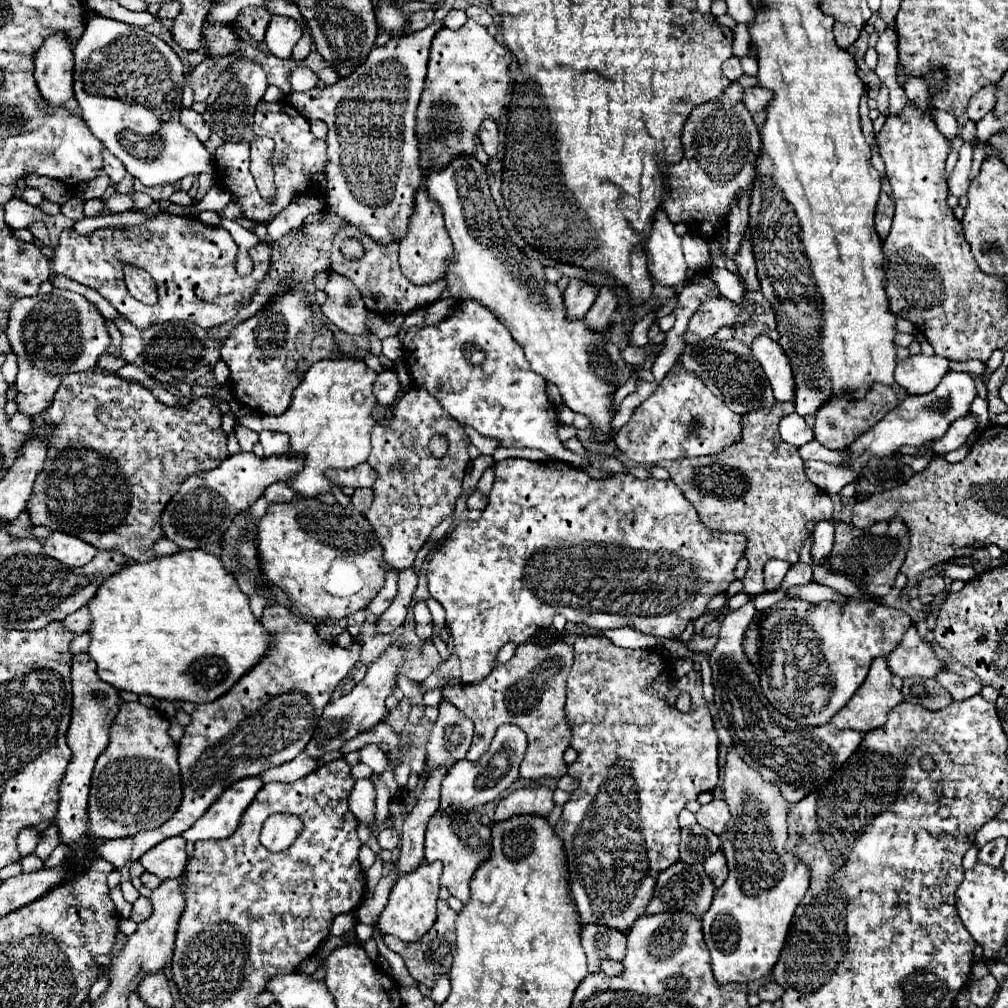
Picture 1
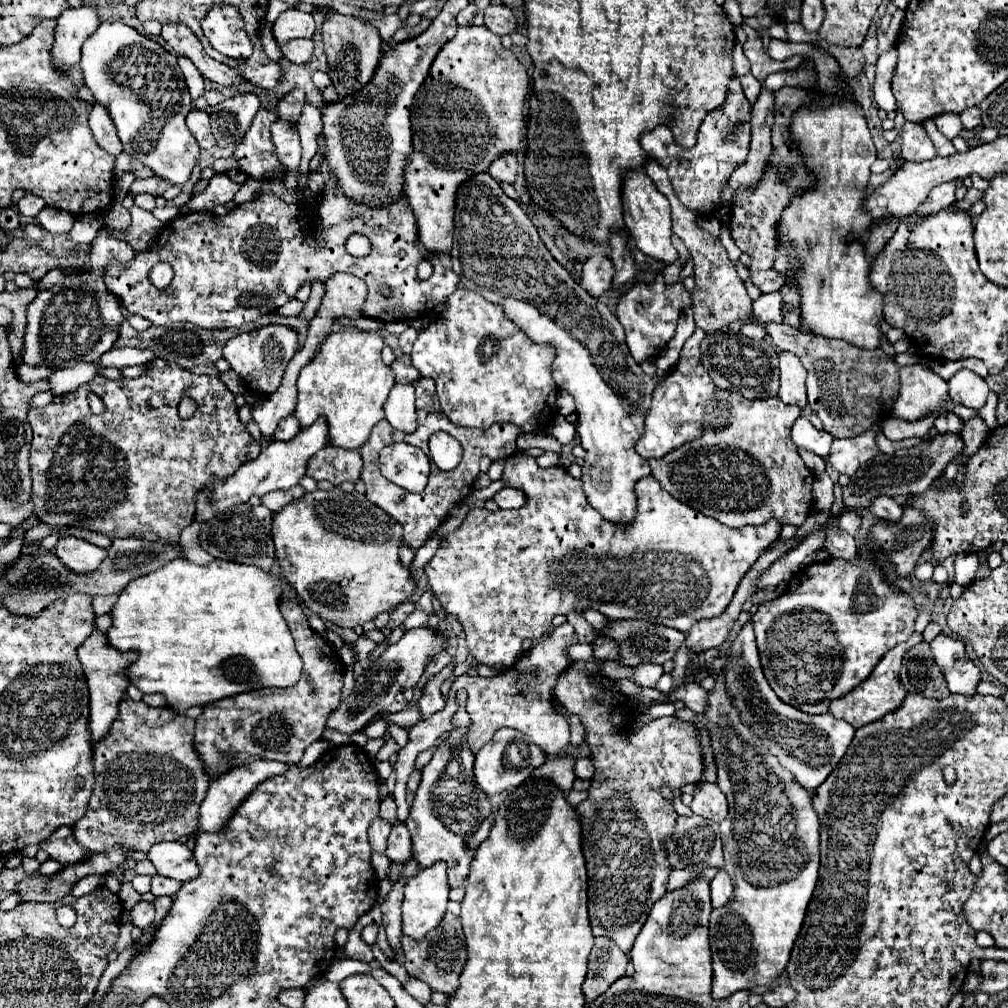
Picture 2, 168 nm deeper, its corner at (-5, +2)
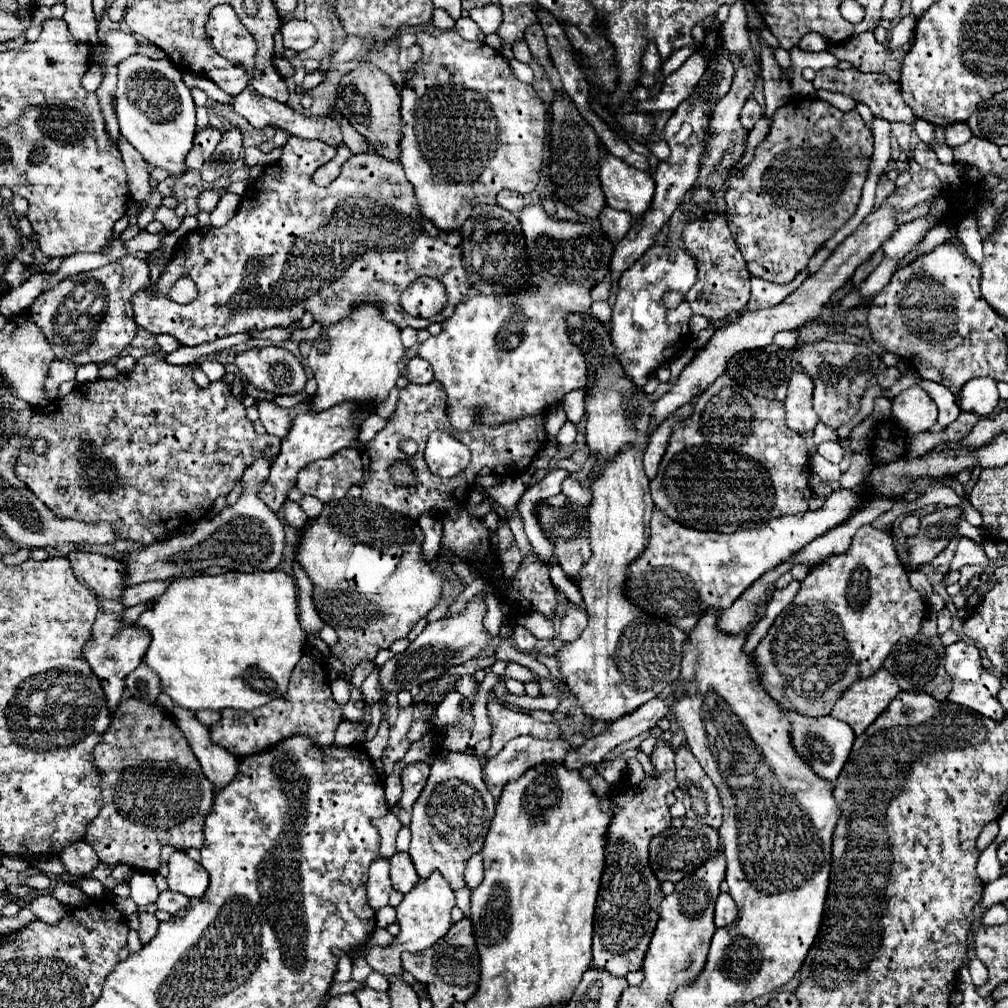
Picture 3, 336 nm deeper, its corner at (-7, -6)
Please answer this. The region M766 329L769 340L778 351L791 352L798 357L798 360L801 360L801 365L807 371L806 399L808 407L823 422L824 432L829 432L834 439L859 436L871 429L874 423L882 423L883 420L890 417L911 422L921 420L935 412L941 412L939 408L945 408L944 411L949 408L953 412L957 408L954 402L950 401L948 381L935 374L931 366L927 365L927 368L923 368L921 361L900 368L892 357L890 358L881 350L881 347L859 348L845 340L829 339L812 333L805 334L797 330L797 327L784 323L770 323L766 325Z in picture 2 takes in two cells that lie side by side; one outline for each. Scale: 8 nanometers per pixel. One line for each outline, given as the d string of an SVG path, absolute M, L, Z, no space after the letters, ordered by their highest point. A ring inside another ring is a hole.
M770 323L766 329L769 340L778 351L791 352L801 360L807 371L808 407L823 422L824 432L829 432L834 439L859 436L874 423L892 417L893 402L900 388L900 366L881 347L859 348L845 340L805 334L784 323Z
M919 361L915 364L910 364L910 366L900 368L900 388L897 398L893 402L892 417L911 422L921 420L935 412L941 412L939 408L945 408L944 411L949 408L949 410L955 412L957 406L950 401L948 381L935 374L931 366L927 365L927 368L923 368L921 363L923 362Z

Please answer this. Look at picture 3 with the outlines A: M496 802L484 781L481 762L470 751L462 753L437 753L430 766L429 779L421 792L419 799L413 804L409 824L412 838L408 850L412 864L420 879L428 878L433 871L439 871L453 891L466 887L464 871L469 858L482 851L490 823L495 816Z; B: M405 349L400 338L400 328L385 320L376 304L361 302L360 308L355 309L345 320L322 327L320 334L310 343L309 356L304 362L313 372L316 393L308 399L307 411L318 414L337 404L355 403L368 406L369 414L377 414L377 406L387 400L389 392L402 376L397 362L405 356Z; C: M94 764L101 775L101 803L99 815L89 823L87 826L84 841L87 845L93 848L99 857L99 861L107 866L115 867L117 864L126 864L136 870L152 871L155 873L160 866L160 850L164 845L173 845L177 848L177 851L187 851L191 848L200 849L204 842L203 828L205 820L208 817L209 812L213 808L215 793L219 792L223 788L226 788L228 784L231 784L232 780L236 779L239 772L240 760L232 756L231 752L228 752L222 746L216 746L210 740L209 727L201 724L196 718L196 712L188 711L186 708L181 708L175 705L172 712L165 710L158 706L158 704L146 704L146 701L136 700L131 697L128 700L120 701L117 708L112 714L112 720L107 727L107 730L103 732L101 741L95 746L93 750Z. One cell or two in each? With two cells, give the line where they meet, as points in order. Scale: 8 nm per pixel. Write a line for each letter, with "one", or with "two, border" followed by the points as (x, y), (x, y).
A: one
B: one
C: two, border (171, 712), (174, 722), (185, 736), (214, 793)

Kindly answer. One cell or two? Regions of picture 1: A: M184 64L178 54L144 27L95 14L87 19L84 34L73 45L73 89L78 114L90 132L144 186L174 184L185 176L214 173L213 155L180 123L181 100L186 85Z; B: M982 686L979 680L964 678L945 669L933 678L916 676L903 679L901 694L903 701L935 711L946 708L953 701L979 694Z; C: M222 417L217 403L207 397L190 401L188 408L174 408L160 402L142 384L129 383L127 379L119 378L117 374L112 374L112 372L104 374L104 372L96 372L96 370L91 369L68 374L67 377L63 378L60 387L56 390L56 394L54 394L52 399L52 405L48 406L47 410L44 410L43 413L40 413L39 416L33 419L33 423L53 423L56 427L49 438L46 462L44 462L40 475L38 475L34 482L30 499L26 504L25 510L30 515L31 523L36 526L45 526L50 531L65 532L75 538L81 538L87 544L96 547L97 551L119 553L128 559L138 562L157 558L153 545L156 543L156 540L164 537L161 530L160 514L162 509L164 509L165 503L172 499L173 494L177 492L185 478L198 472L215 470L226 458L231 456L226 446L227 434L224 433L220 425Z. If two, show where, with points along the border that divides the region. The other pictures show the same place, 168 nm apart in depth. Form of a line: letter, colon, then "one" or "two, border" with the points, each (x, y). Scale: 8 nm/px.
A: one
B: two, border (932, 678), (944, 688), (954, 700)
C: one

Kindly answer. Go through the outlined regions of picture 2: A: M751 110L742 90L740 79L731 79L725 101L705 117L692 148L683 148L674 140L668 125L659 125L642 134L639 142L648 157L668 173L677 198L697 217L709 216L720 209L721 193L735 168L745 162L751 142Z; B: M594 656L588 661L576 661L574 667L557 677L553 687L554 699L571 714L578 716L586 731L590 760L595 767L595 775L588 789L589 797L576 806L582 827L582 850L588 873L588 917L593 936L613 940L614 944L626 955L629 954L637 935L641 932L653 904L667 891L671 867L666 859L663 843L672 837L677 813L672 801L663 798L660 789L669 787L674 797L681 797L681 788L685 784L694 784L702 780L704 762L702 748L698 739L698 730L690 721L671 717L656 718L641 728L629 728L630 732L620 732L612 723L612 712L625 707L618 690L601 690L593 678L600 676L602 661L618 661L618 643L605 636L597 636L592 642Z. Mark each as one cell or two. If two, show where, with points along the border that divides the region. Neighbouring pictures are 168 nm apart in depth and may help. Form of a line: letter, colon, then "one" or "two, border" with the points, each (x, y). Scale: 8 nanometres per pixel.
A: one
B: one

